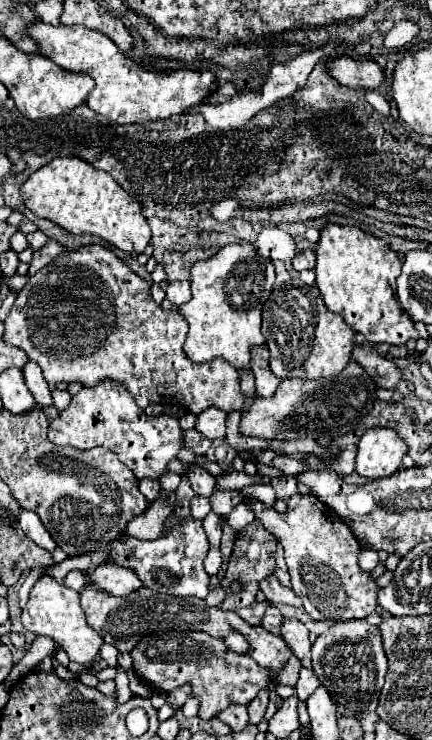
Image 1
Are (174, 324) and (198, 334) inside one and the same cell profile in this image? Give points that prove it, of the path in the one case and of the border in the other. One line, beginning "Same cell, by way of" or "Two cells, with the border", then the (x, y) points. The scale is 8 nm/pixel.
Two cells, with the border (177, 308), (188, 323), (187, 338), (183, 347), (186, 356), (195, 363), (208, 363), (216, 358), (223, 358), (234, 366), (235, 369), (239, 370)

